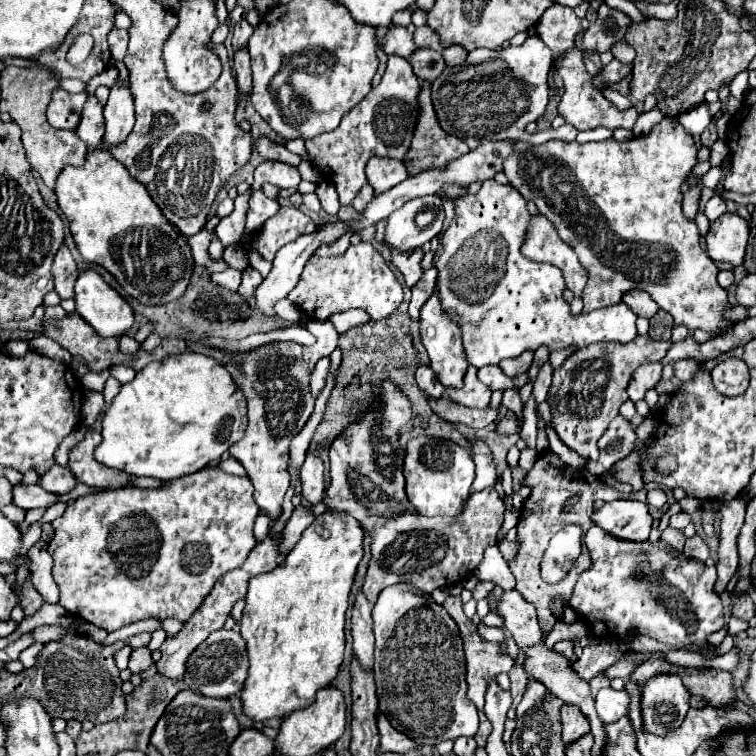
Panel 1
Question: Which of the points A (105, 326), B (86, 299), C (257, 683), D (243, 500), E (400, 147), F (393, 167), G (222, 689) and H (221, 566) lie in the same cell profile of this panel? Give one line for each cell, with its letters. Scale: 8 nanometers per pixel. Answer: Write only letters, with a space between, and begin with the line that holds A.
A B
C
D H
E
F
G

